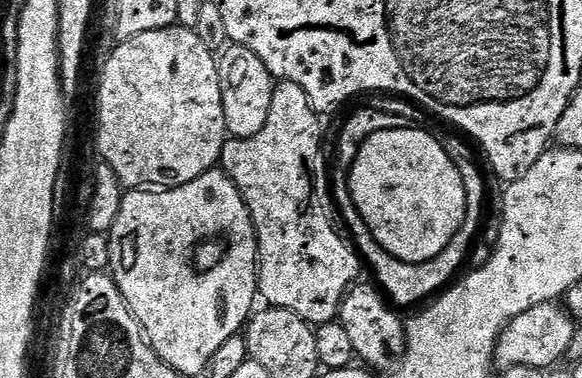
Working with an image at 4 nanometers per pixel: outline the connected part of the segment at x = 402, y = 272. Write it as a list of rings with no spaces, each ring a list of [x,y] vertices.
[[[454,133],[451,134],[442,135],[441,141],[445,152],[453,160],[457,172],[461,172],[461,180],[465,184],[465,200],[467,201],[465,220],[461,224],[459,234],[453,236],[453,240],[447,245],[445,252],[439,254],[438,264],[391,264],[395,266],[379,266],[376,268],[376,279],[374,278],[374,281],[380,291],[396,307],[415,305],[415,307],[418,307],[420,304],[426,303],[432,296],[438,295],[444,288],[450,287],[460,277],[461,271],[459,269],[462,268],[463,261],[466,260],[467,253],[471,250],[471,241],[474,240],[475,233],[479,230],[479,221],[483,218],[483,197],[487,194],[486,188],[483,187],[483,174],[479,171],[479,166],[475,163],[470,148],[466,146],[468,143],[462,137],[456,136]]]

